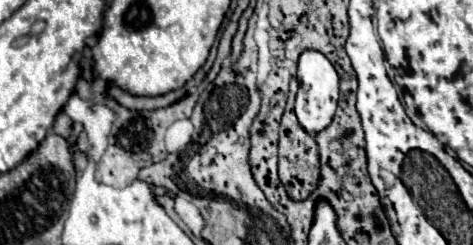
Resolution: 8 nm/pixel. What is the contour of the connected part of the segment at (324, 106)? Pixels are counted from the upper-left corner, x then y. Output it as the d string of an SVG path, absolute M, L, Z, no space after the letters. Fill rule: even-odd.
M308 50L300 56L298 62L298 82L300 82L300 90L296 94L296 116L300 126L304 128L304 132L308 134L320 134L322 130L326 130L334 118L336 106L338 106L338 82L340 76L336 74L332 62L314 50Z

